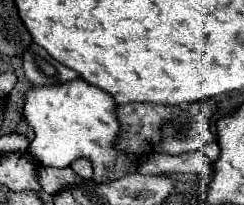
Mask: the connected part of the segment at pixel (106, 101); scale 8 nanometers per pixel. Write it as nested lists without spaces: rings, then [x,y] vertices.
[[[81,78],[55,86],[31,86],[23,98],[23,116],[35,130],[33,144],[29,144],[27,150],[33,152],[43,166],[53,168],[65,168],[81,156],[89,158],[93,162],[95,182],[111,182],[123,174],[131,174],[137,168],[137,158],[119,152],[113,146],[119,132],[113,108],[115,102],[105,90],[87,84]]]

